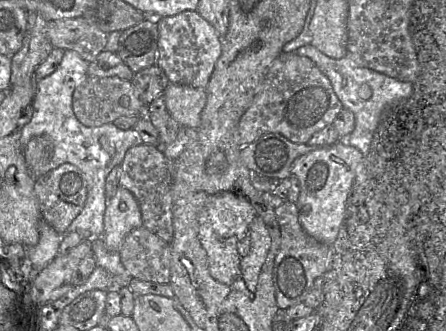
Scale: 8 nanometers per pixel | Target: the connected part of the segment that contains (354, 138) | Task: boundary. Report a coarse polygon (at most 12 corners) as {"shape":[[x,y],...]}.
{"shape":[[312,44],[296,52],[331,81],[355,128],[346,142],[365,156],[383,110],[413,84],[331,58]]}

